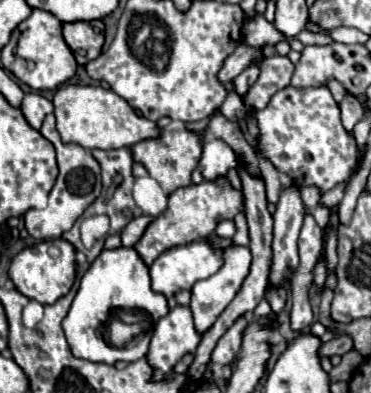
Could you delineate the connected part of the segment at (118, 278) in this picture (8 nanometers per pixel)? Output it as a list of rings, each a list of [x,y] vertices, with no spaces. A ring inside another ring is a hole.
[[[120,246],[114,250],[102,250],[100,256],[90,264],[88,272],[80,282],[80,290],[72,300],[70,312],[62,322],[62,328],[70,344],[70,350],[76,358],[84,358],[90,362],[104,362],[104,364],[114,364],[118,360],[134,362],[146,356],[150,346],[150,336],[154,332],[154,324],[162,316],[166,316],[168,310],[170,308],[166,296],[150,288],[150,270],[144,264],[144,260],[138,256],[134,248]],[[106,314],[108,314],[108,322],[112,318],[118,318],[120,322],[126,324],[134,324],[140,320],[144,322],[144,332],[138,334],[130,344],[116,348],[108,342]]]

